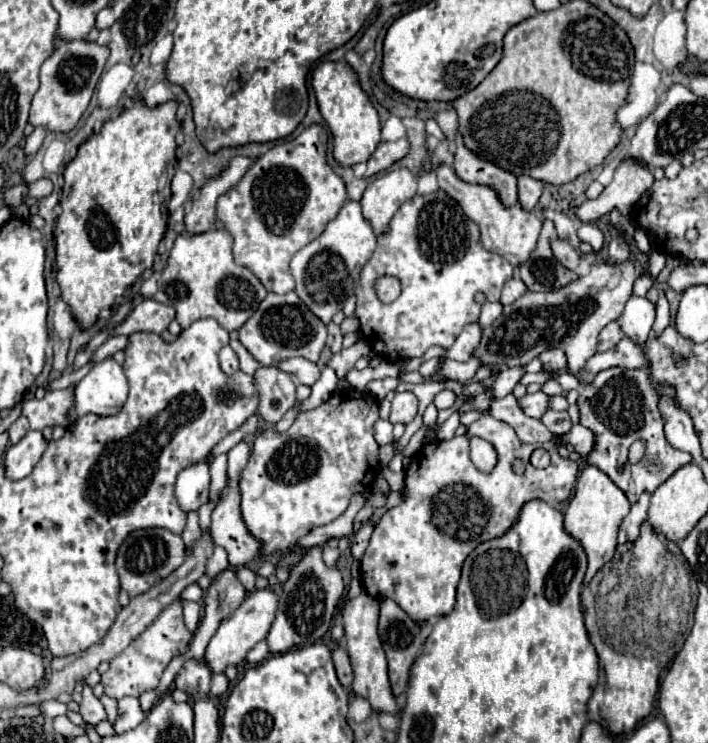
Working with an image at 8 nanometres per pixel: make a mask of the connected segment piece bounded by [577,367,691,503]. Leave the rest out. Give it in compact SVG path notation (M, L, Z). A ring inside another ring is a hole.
M611 367L585 385L577 399L581 411L581 425L595 435L595 447L587 457L589 465L599 467L611 481L623 489L629 503L635 503L643 491L653 493L679 467L691 461L691 455L669 445L663 433L663 415L659 411L659 391L645 369ZM633 441L645 441L645 455L637 463L629 463L627 451Z

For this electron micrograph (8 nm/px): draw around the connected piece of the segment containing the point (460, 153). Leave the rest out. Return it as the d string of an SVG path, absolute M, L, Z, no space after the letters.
M455 133L455 163L453 163L455 173L467 181L467 183L481 183L497 189L501 201L505 205L517 203L517 177L491 161L481 159L475 155L471 149L465 147L461 133Z

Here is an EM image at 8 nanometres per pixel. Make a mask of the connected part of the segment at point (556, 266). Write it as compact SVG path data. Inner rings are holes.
M545 221L543 231L537 241L537 249L531 253L531 257L519 265L519 275L529 287L529 291L551 291L561 289L561 285L567 285L577 277L573 271L565 269L551 253L551 237L553 237L553 223Z

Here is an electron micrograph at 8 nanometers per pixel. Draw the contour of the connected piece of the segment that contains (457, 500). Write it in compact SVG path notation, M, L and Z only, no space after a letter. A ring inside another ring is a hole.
M481 415L475 423L469 425L467 433L461 437L453 437L451 441L435 441L423 445L417 453L411 455L411 463L405 471L405 497L403 501L389 509L381 521L377 523L371 541L367 545L367 551L361 559L361 579L365 591L375 599L393 599L413 621L429 621L433 617L443 617L451 613L455 605L455 591L461 579L461 565L467 559L467 555L481 545L487 539L501 537L509 525L517 519L517 513L525 501L531 499L543 499L551 505L565 501L575 485L577 479L577 463L571 459L561 459L557 453L557 447L553 441L547 443L523 443L519 441L515 429L491 415ZM473 435L479 435L495 445L499 453L499 465L493 469L493 473L485 475L477 471L467 455L469 439ZM535 449L545 449L551 455L551 465L545 469L535 469L529 461L531 453ZM519 457L525 463L525 473L515 475L511 471L513 459Z

